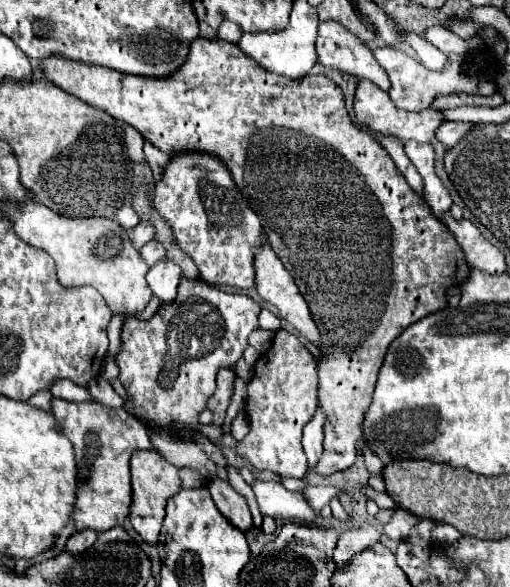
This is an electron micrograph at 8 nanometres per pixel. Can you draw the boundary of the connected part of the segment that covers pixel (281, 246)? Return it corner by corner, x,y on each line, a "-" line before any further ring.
200,36
192,42
186,64
172,78
164,80
128,76
60,56
46,58
38,68
46,80
64,92
134,126
162,152
202,150
226,162
236,186
260,216
268,244
282,258
308,302
322,334
318,400
328,422
324,426
324,452
310,472
330,476
350,468
356,462
358,442
362,440
364,410
372,404
372,390
390,342
410,324
444,308
444,290
456,284
456,280
462,284
470,272
454,234
432,214
424,198
410,188
390,154
370,134
354,126
340,88
326,76
288,80
260,68
236,44

